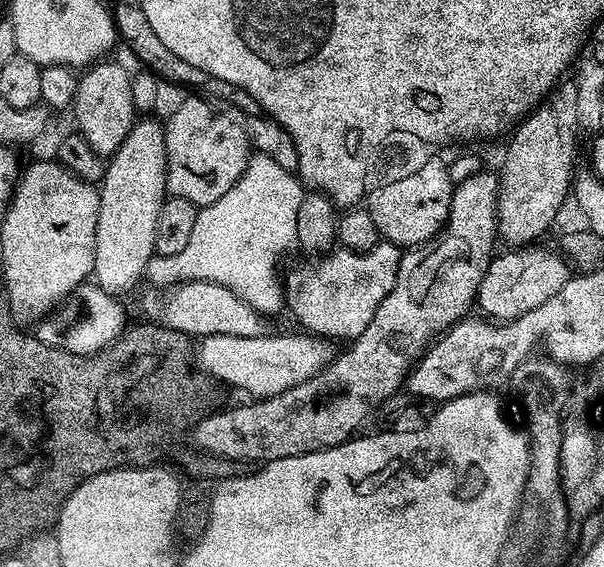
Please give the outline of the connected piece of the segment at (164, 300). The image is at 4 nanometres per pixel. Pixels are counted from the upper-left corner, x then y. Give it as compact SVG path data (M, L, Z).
M183 280L169 290L150 290L142 300L142 308L151 321L161 327L173 328L186 336L189 333L201 336L232 334L240 338L256 338L267 331L263 313L244 302L230 288L207 280Z

